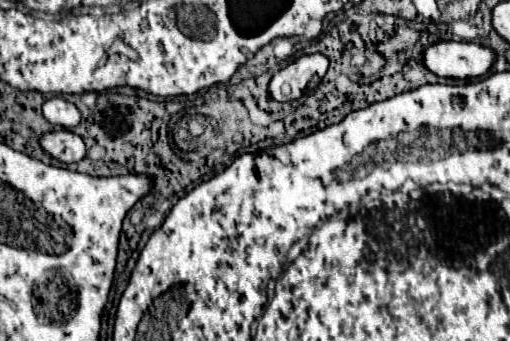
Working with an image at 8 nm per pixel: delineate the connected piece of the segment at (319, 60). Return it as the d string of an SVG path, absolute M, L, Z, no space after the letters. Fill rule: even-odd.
M323 54L301 56L299 60L281 68L269 82L267 92L277 102L291 102L305 94L311 78L315 76L315 88L325 76L329 60Z

